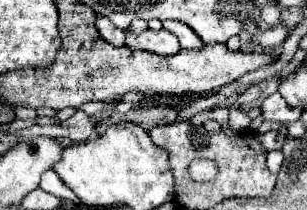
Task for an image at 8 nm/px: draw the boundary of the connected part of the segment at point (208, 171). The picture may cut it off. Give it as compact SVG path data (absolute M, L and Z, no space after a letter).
M194 160L190 164L190 178L196 182L208 182L216 176L216 166L210 160Z

